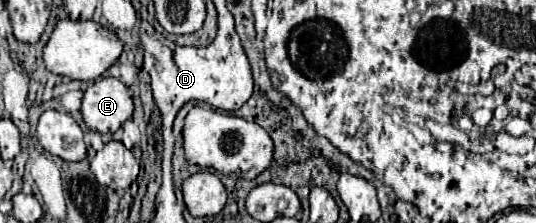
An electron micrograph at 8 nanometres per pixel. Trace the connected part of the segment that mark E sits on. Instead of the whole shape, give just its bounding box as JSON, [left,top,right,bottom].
[83,76,133,132]

